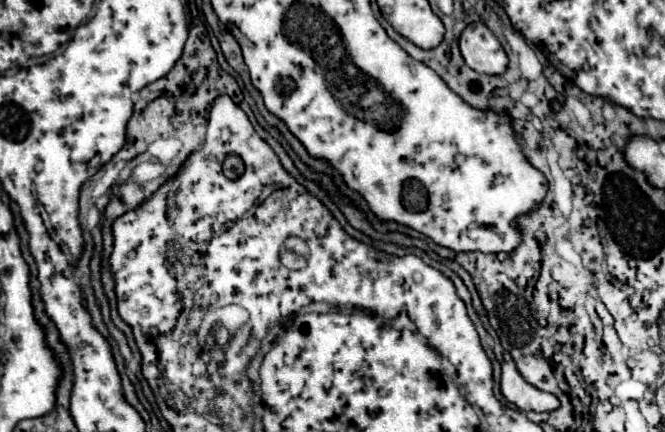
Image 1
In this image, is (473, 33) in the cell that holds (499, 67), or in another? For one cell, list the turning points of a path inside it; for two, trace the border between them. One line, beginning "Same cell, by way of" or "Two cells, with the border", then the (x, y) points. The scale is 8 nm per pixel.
Same cell, by way of (480, 53)

